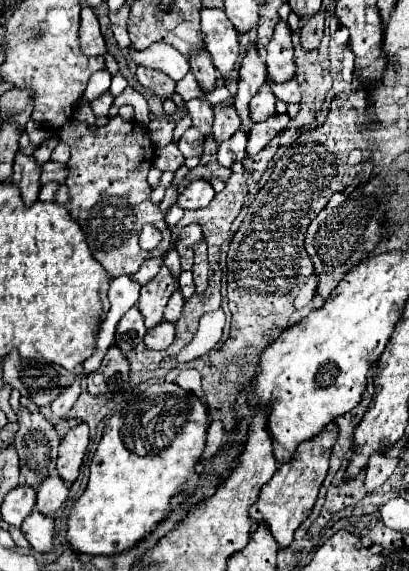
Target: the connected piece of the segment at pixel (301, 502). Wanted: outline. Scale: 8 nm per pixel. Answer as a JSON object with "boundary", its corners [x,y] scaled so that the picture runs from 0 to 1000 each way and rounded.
{"boundary":[[[800,744],[790,751],[790,758],[780,758],[760,772],[736,776],[711,807],[682,811],[677,828],[638,856],[638,870],[633,870],[628,884],[619,884],[609,891],[623,919],[653,919],[687,961],[711,954],[721,926],[756,905],[756,898],[775,877],[780,853],[800,832],[804,800],[809,800],[809,786],[814,786],[819,772],[824,772],[824,751],[814,744]]]}

